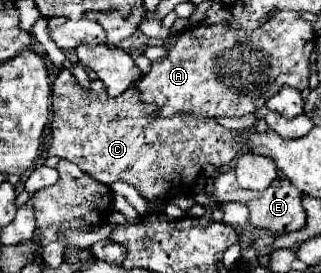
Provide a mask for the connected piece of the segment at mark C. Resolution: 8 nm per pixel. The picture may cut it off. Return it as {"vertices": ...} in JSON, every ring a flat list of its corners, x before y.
{"vertices":[[65,67,59,71,53,82,53,94,51,95,51,99,54,117,53,121,51,121,53,137,51,137,51,145,49,145,49,155,57,155,57,157,61,157,61,159,67,159,67,161,77,163,81,171,85,171,87,175,91,175,93,179,97,179,97,181,101,181,101,183,125,181,125,183,133,185,133,187,139,191,139,195,141,195,143,199,147,199,147,201,173,199,173,197,177,197,177,195,193,195,193,183,195,183,195,181,199,179,199,175,203,173,205,165,213,163,215,167,227,167,227,165,239,155,239,151,241,151,241,137,239,137,239,133,221,127,221,125,219,125,217,121,213,121,213,119,197,119,197,117,189,117,189,115,185,115,185,113,173,115,173,117,167,117,167,119,165,119,165,117,151,117,155,111,153,111,151,105,147,105,147,103,143,103,143,101,139,99,139,91,137,91,137,89,127,89,123,95,111,99,111,97,107,95,107,91,105,91,105,87,103,87,101,81,93,81,91,87,85,89,77,82,71,72,68,69,65,69]]}

